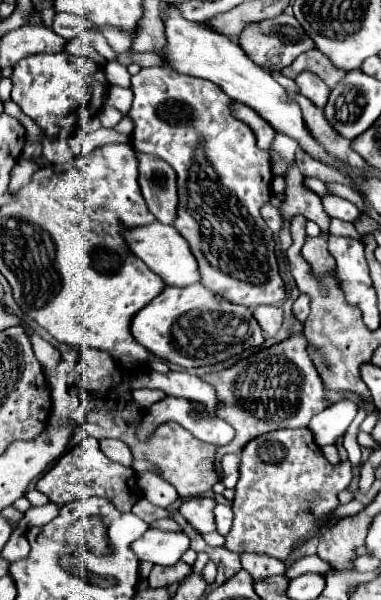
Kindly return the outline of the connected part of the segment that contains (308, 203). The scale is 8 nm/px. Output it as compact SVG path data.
M294 165L290 169L290 173L286 175L286 199L280 207L284 219L286 219L286 227L280 231L280 243L282 243L282 251L286 251L292 243L290 239L290 219L294 215L303 215L313 220L320 227L321 231L328 231L330 227L330 217L322 207L322 199L312 193L310 189L304 189L302 185L302 173L298 171L298 167Z

